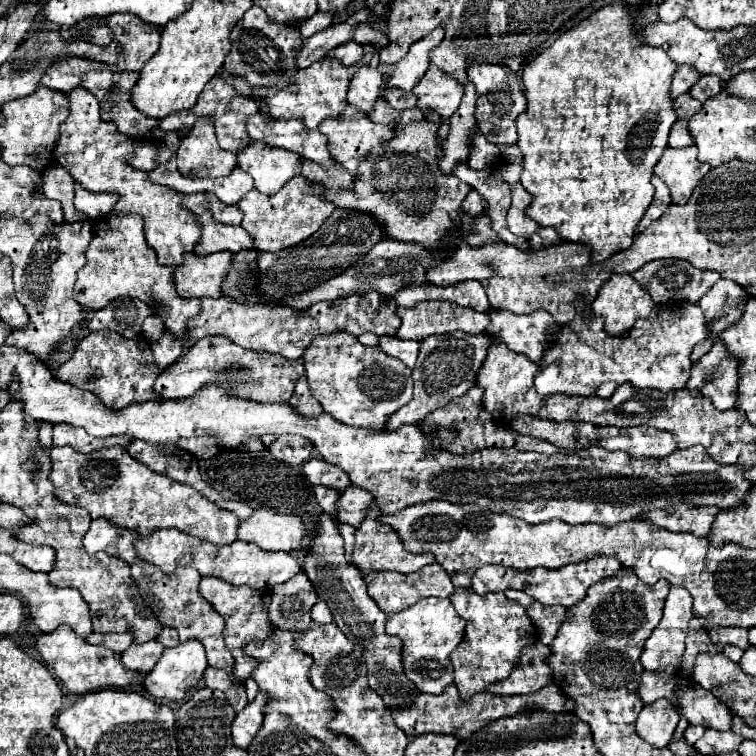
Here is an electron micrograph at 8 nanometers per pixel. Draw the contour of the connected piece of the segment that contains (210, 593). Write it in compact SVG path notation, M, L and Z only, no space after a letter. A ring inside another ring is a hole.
M207 576L201 580L199 592L225 618L223 638L225 638L225 644L227 644L227 648L231 650L231 654L235 658L233 676L237 680L247 680L251 676L251 672L257 668L257 658L247 656L245 654L245 646L251 640L267 638L269 632L271 632L271 622L269 622L269 594L263 592L263 590L253 590L249 586L233 586L229 582L219 580L219 578L207 578Z

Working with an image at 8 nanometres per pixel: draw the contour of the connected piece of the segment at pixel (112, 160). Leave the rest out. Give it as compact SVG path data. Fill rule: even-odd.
M77 86L69 92L71 114L59 126L59 140L55 148L57 162L67 168L75 182L79 182L89 192L107 192L117 194L119 200L111 208L111 214L139 214L145 222L145 240L155 250L159 264L179 266L183 264L183 254L195 248L195 242L201 238L201 222L191 210L183 206L187 194L177 192L175 188L155 184L149 178L149 172L137 170L129 164L129 158L135 152L135 138L119 134L113 122L99 118L97 98Z

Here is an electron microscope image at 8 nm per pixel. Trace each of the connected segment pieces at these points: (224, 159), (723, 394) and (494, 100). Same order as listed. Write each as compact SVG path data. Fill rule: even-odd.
M199 118L177 150L177 168L185 178L221 178L231 174L237 154L217 144L215 124Z
M713 342L711 350L693 364L687 390L699 390L717 410L731 410L739 398L741 358L733 356L723 342Z
M475 64L467 70L469 80L475 84L477 88L477 108L475 108L475 118L479 122L479 130L481 134L497 144L497 146L509 146L509 144L517 144L517 130L515 130L515 118L525 112L527 102L523 98L523 88L521 88L521 80L517 74L513 74L507 66L503 64Z

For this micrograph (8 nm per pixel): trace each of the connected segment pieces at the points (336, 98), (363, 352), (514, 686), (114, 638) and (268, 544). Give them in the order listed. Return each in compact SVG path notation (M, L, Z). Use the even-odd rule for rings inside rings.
M321 58L319 62L313 62L309 68L299 70L295 82L291 82L291 86L287 90L263 90L263 88L251 88L247 86L247 82L239 82L235 78L231 78L231 74L227 74L225 70L219 70L219 74L231 82L231 86L235 86L235 90L239 90L239 94L243 96L251 96L251 98L265 98L269 112L273 118L277 120L291 120L297 118L305 124L307 130L317 130L319 124L327 118L339 118L343 114L343 110L347 108L347 88L349 88L349 68L343 66L337 58Z
M347 332L321 336L321 346L313 342L305 350L303 364L313 398L335 420L355 428L383 430L387 418L413 396L411 370L403 362L387 356L379 346L363 346Z
M539 644L539 656L537 656L537 646L527 646L523 650L523 656L519 660L519 666L511 672L511 676L503 682L497 682L491 686L493 694L531 694L547 686L553 678L553 670L547 662L551 650L549 646ZM525 664L525 666L523 666Z
M93 632L93 634L87 636L87 642L105 644L107 648L121 654L123 650L127 650L133 644L133 634L131 632L123 632L123 634L99 634L99 632Z
M255 510L249 520L239 524L237 538L253 542L269 552L297 552L307 536L307 528L299 516L277 514L273 510Z

